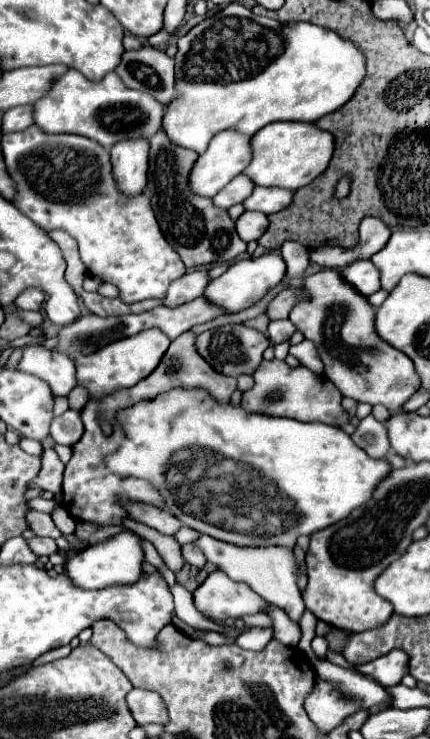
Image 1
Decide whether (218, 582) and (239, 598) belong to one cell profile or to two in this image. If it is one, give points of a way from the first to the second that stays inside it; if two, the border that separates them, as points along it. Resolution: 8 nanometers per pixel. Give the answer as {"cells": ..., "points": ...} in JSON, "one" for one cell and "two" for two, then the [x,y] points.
{"cells":"one","points":[[229,593]]}

